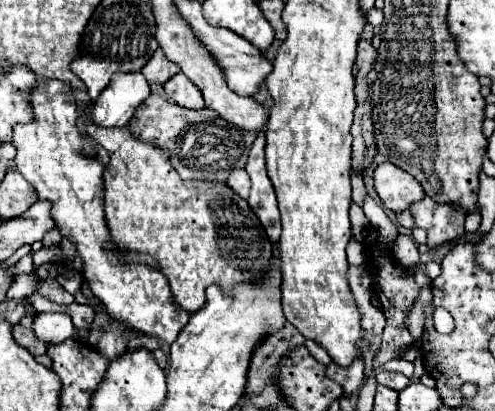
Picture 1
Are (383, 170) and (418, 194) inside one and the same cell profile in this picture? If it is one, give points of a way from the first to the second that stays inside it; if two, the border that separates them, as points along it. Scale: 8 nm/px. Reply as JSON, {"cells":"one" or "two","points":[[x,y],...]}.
{"cells":"one","points":[[400,185]]}

